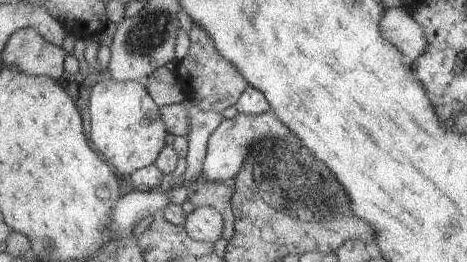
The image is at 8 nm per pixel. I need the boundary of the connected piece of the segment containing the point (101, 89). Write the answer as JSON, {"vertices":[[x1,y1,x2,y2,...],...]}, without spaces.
{"vertices":[[98,81,90,91,88,99,90,113,90,142,102,152,105,160,120,174,132,174,138,169,150,166,166,146,166,125,162,120,160,107,150,96,144,82]]}

